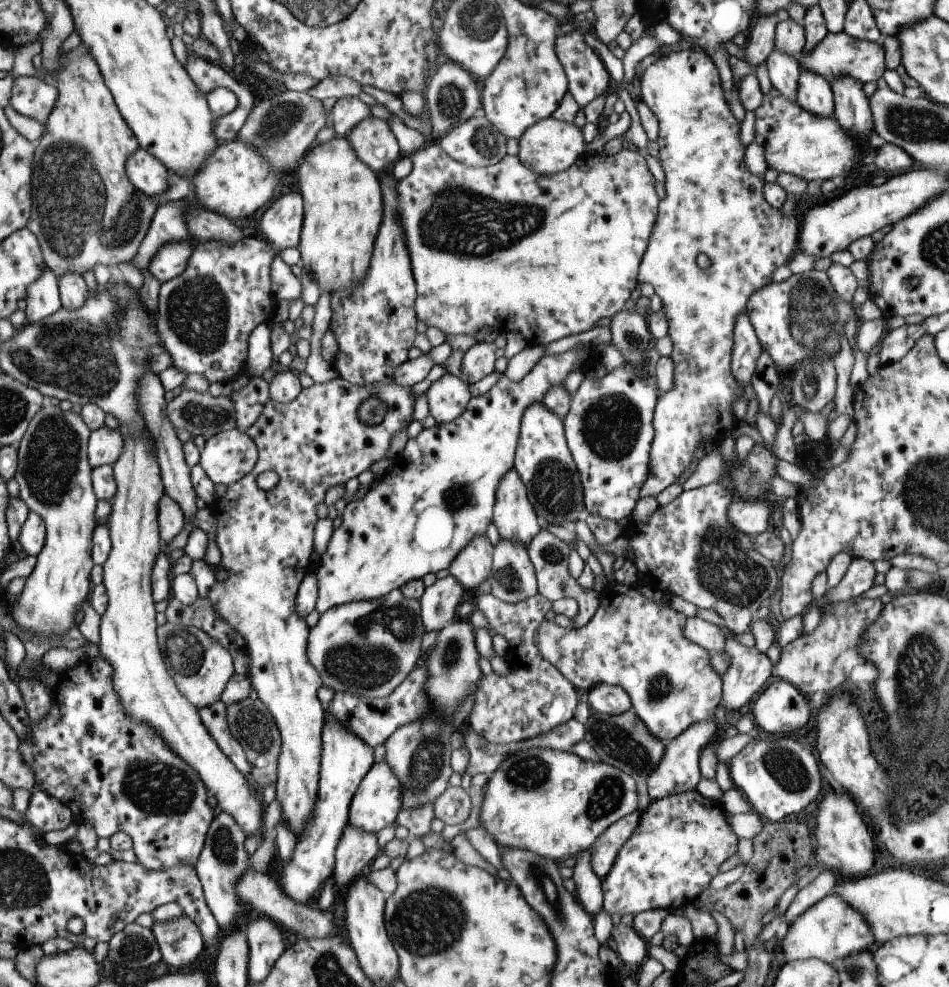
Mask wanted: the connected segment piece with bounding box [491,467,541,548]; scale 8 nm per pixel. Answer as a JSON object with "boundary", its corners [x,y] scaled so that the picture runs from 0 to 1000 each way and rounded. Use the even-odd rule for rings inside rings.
{"boundary":[[[541,473],[524,490],[522,511],[518,516],[518,529],[528,547],[538,547],[557,553],[557,549],[569,539],[569,528],[555,509],[553,492],[545,484]]]}

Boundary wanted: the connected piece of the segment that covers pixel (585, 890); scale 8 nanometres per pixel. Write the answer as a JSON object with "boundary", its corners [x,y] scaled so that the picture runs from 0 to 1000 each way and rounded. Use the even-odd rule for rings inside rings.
{"boundary":[[[619,860],[611,867],[606,867],[608,871],[601,884],[606,895],[604,908],[615,924],[624,929],[634,921],[634,903],[632,891],[623,883],[621,863]]]}

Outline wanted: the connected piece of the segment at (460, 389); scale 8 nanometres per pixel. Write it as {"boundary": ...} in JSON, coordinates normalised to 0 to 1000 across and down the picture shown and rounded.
{"boundary":[[[469,378],[458,385],[448,397],[452,420],[459,430],[471,430],[479,426],[493,411],[497,403],[494,391],[488,384]]]}

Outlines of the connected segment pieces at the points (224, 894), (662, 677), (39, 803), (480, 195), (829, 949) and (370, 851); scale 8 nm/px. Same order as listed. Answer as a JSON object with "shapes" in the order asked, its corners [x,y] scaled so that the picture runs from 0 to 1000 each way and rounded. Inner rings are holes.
{"shapes":[[[[231,823],[227,829],[222,829],[214,859],[205,873],[205,884],[214,904],[216,916],[224,928],[231,942],[239,946],[246,946],[253,941],[258,942],[258,921],[254,910],[248,906],[248,892],[262,879],[262,867],[258,863],[258,845],[252,837],[248,837],[243,827],[239,823]]],[[[643,590],[630,601],[632,614],[626,624],[611,636],[590,636],[583,629],[568,632],[563,648],[569,663],[608,699],[621,700],[629,693],[652,695],[665,713],[665,719],[675,729],[682,741],[699,754],[709,751],[732,732],[752,729],[760,707],[759,686],[747,673],[748,662],[720,646],[717,634],[722,629],[718,620],[701,612],[686,610],[666,594]]],[[[45,800],[32,802],[31,816],[25,822],[25,830],[41,844],[67,841],[80,830],[62,811],[51,806]]],[[[451,143],[444,152],[435,154],[433,174],[416,184],[418,197],[418,223],[427,239],[427,251],[431,255],[431,267],[435,280],[438,302],[436,305],[437,323],[449,331],[462,332],[470,339],[494,339],[507,332],[517,332],[524,338],[543,335],[556,350],[573,351],[593,341],[611,338],[627,331],[638,321],[646,321],[670,293],[670,279],[680,255],[688,227],[691,223],[693,202],[690,197],[690,183],[679,162],[679,156],[669,152],[655,151],[650,156],[615,155],[597,172],[587,176],[570,177],[549,168],[544,158],[533,158],[513,169],[492,169],[475,162],[459,143]]],[[[874,906],[831,936],[829,946],[825,948],[821,958],[827,974],[859,971],[879,980],[886,971],[919,961],[922,955],[911,930],[901,920],[897,920],[884,906]]],[[[365,836],[352,863],[350,890],[356,902],[366,900],[372,892],[388,882],[389,876],[400,862],[395,845],[380,843]]]]}

